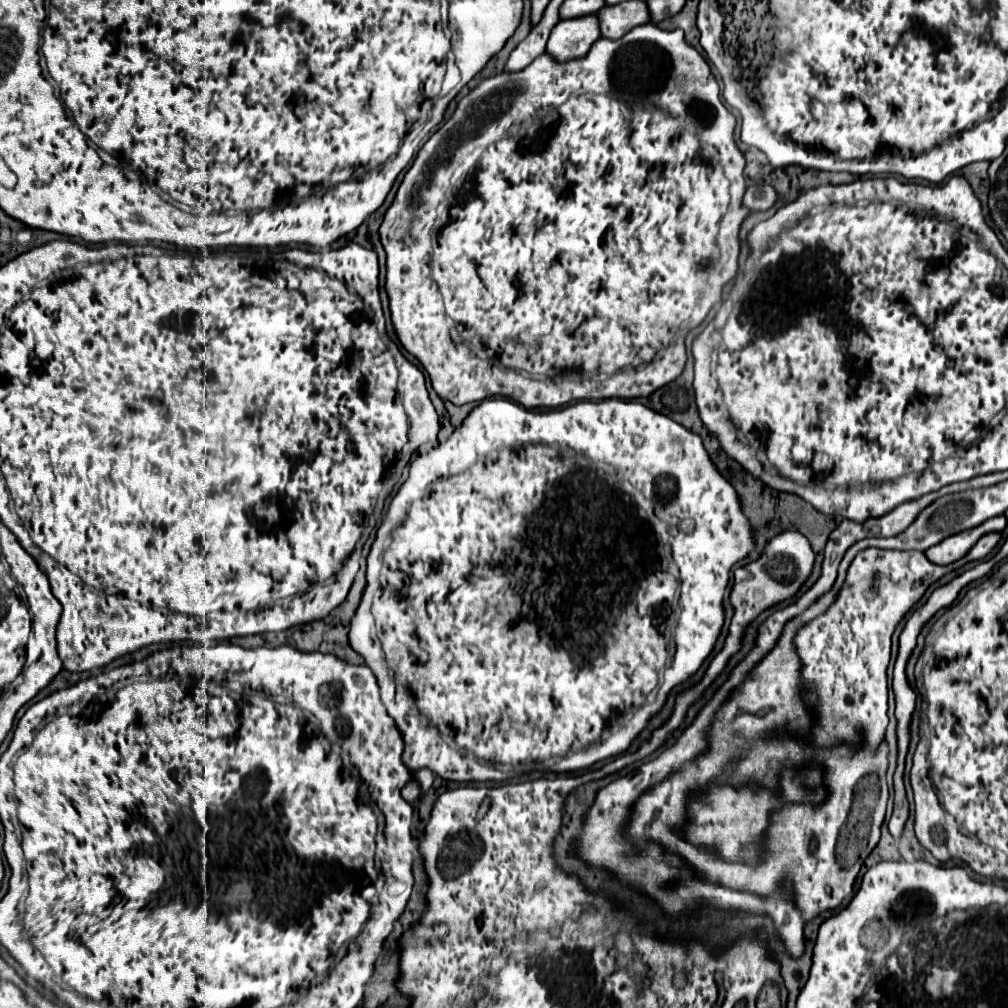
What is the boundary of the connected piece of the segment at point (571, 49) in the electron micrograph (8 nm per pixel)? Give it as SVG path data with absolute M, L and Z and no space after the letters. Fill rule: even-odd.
M596 14L584 18L560 20L560 24L550 34L546 50L558 62L566 62L572 58L586 56L586 52L598 38L600 38L600 28Z

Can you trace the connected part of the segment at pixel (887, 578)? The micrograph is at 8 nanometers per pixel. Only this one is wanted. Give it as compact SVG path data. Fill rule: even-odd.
M993 533L982 536L962 560L948 566L932 564L920 550L868 548L854 558L836 602L824 616L800 628L794 640L804 664L806 700L816 708L812 732L818 744L866 740L876 746L882 742L888 726L890 638L898 622L924 596L930 584L968 562L984 560L1000 538L1000 534Z

